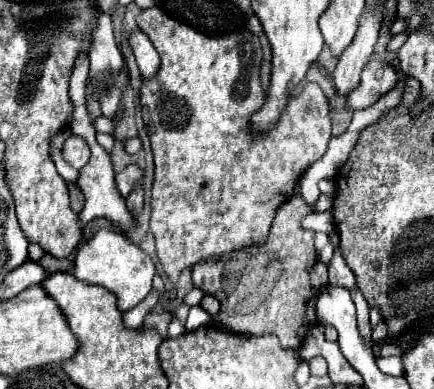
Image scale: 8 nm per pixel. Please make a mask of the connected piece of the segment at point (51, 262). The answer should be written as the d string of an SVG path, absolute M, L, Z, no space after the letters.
M45 254L45 256L39 260L39 264L43 264L43 268L45 268L49 274L53 274L55 270L71 270L71 268L73 268L73 262L71 262L69 258L55 258L55 256L49 256L49 254Z

